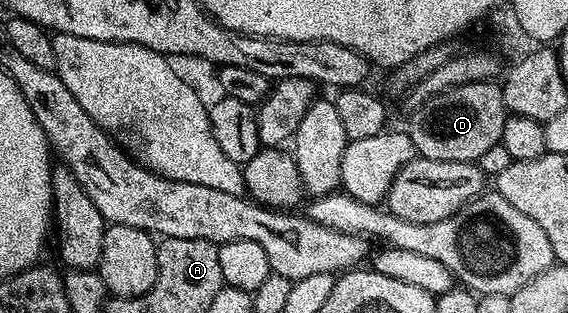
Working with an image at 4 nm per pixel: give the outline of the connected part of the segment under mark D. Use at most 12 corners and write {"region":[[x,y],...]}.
{"region":[[485,80],[413,109],[421,159],[468,164],[499,144],[508,113]]}

